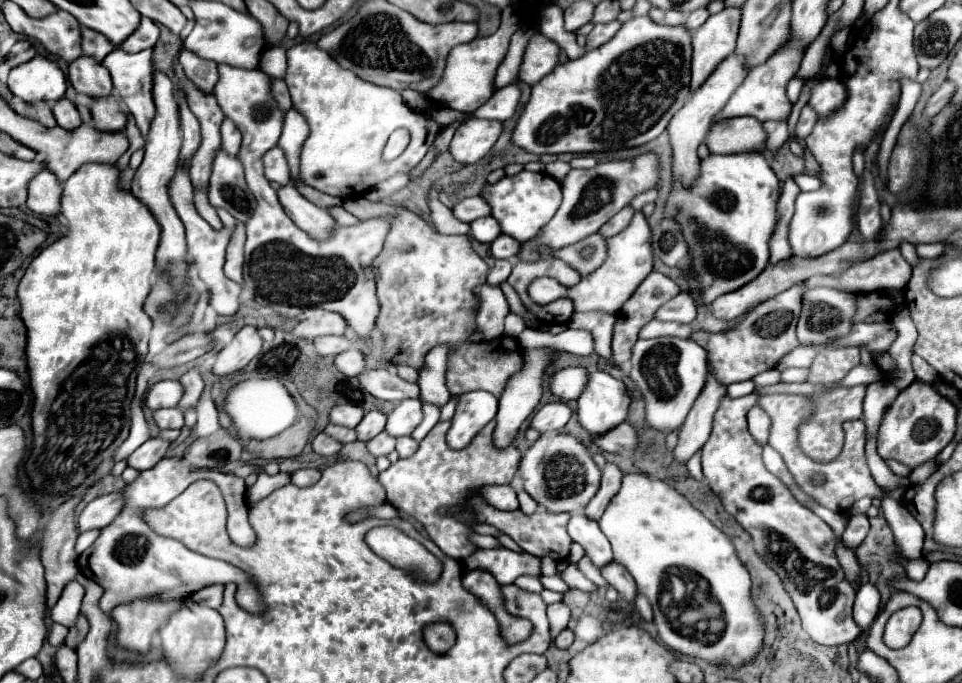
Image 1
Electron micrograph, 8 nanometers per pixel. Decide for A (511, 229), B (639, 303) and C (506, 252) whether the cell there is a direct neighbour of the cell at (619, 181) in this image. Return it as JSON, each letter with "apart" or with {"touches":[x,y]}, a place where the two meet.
{"A":{"touches":[553,215]},"B":"apart","C":{"touches":[520,251]}}

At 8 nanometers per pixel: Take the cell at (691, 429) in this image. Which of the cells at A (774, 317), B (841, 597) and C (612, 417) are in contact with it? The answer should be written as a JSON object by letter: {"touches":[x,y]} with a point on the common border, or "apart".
{"A":{"touches":[717,378]},"B":{"touches":[712,422]},"C":"apart"}

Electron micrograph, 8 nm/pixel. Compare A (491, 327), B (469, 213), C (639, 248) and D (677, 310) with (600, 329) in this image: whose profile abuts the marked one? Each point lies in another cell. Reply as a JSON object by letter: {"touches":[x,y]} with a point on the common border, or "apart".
{"A":"apart","B":"apart","C":{"touches":[595,310]},"D":"apart"}

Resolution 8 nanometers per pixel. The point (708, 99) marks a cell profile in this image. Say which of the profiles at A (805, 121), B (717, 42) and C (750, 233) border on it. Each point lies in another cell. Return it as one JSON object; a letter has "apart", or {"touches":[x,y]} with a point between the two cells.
{"A":"apart","B":{"touches":[712,72]},"C":{"touches":[696,178]}}

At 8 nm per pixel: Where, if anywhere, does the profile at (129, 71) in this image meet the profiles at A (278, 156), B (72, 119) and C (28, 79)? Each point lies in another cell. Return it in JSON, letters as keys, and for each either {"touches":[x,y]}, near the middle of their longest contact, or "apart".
{"A":"apart","B":"apart","C":"apart"}

